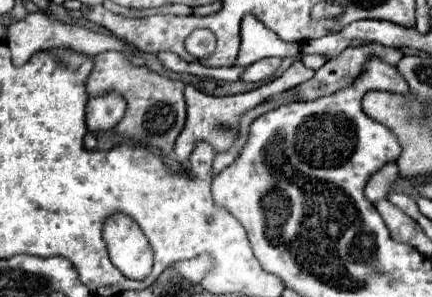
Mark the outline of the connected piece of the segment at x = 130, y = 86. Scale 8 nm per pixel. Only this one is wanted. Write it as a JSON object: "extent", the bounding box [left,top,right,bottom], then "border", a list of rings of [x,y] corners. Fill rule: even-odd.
{"extent":[87,51,185,153],"border":[[[105,51],[95,55],[95,65],[87,79],[87,93],[101,95],[107,91],[117,91],[127,101],[127,111],[121,123],[115,127],[117,133],[127,137],[143,139],[143,145],[157,147],[163,153],[169,153],[173,149],[173,143],[177,135],[181,133],[185,125],[185,99],[183,99],[183,81],[167,79],[159,73],[147,71],[147,67],[131,65],[119,51]]]}

